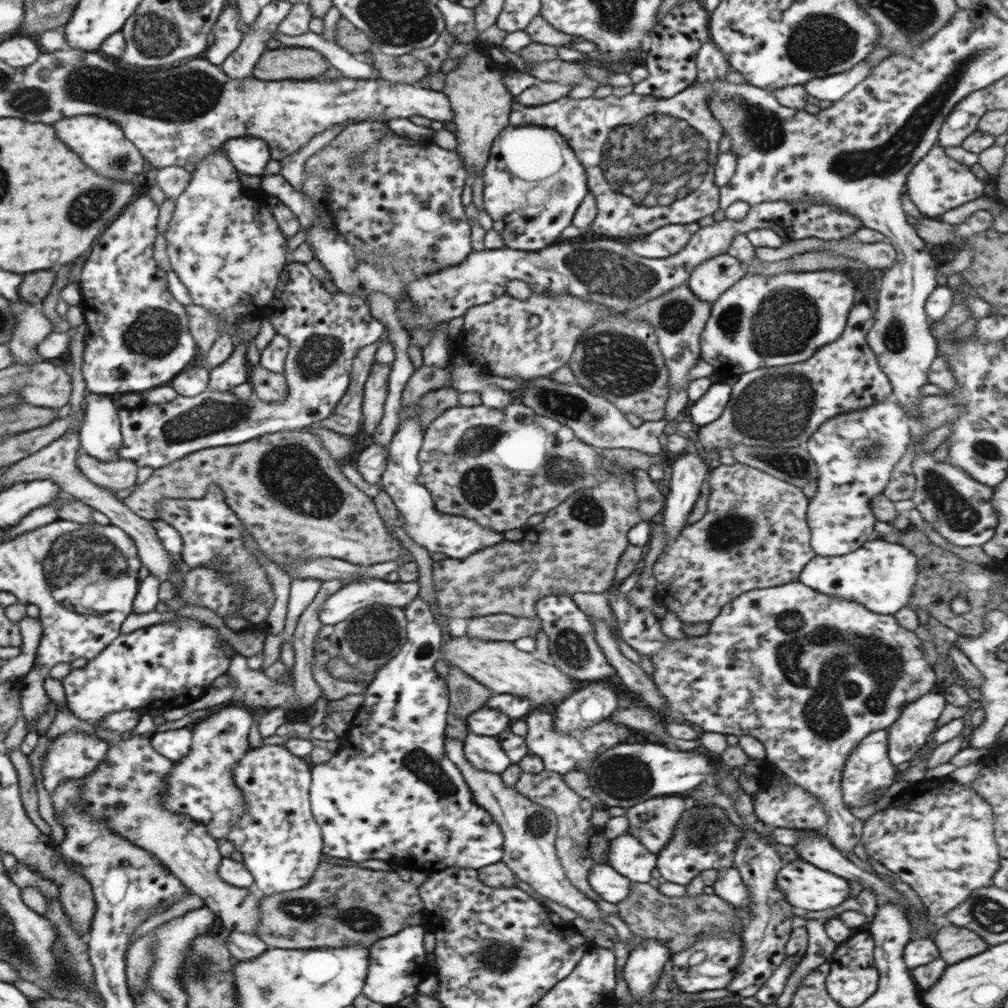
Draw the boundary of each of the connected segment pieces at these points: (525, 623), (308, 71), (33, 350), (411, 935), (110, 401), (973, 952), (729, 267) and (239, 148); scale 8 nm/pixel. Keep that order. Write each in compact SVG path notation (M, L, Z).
M494 614L467 620L466 633L487 641L514 642L524 636L534 636L540 631L537 618L518 618L510 614Z
M280 46L262 53L253 76L263 81L316 79L329 68L331 65L317 50Z
M9 300L9 305L17 322L12 340L8 342L13 354L12 365L35 365L43 360L37 353L37 344L53 332L52 323L44 315L40 304Z
M414 925L372 944L369 947L368 974L365 978L362 996L384 1006L393 1005L417 992L419 984L425 978L434 976L434 970L426 959L424 934L425 930L422 925Z
M86 391L83 404L83 423L79 428L81 449L98 460L115 461L123 440L114 397Z
M944 922L933 939L940 957L947 966L976 956L989 947L988 941L980 938L980 935L973 930L953 925L950 922Z
M725 253L696 265L687 282L693 294L711 306L722 292L746 274L746 265Z
M255 137L232 138L221 147L238 173L257 180L265 177L264 169L270 162L271 152L264 140Z

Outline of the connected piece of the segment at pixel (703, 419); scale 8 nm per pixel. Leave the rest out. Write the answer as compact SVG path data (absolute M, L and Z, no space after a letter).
M716 382L696 402L690 404L690 418L697 428L713 423L732 398L732 388L725 382Z

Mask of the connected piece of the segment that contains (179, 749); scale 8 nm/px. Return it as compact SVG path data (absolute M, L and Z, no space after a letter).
M184 727L179 730L155 732L149 736L151 745L158 754L176 762L184 758L191 749L192 732Z

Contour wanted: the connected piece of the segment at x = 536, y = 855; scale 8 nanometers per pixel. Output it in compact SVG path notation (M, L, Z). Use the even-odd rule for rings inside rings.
M446 735L447 758L462 773L465 783L473 792L475 801L491 814L493 821L501 828L504 835L502 862L506 868L522 882L532 886L538 894L571 908L578 913L579 917L594 922L605 922L605 915L602 916L594 901L580 892L565 875L555 849L558 830L557 816L549 808L537 805L513 787L506 786L501 774L478 770L472 766L464 754L463 744L464 741Z

